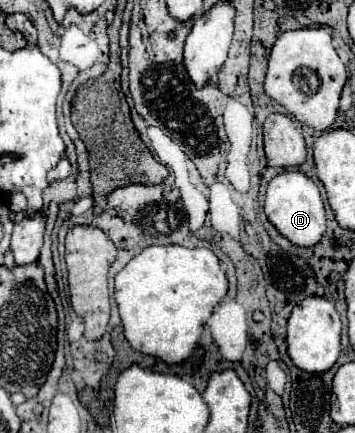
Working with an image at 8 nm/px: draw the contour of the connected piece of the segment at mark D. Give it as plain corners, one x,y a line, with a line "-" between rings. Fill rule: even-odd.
283,171
271,179
265,197
265,215
273,227
297,247
313,247
325,233
325,209
319,187
299,171

